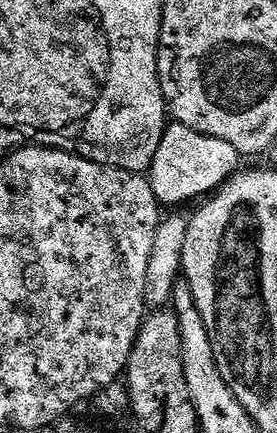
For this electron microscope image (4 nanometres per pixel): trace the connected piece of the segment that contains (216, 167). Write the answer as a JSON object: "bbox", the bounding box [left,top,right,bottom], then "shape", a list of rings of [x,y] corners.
{"bbox":[151,122,243,207],"shape":[[[181,122],[170,124],[163,135],[159,151],[153,160],[151,184],[158,201],[165,207],[181,207],[181,204],[205,193],[221,188],[243,161],[231,143],[220,141],[206,133],[197,132]]]}

